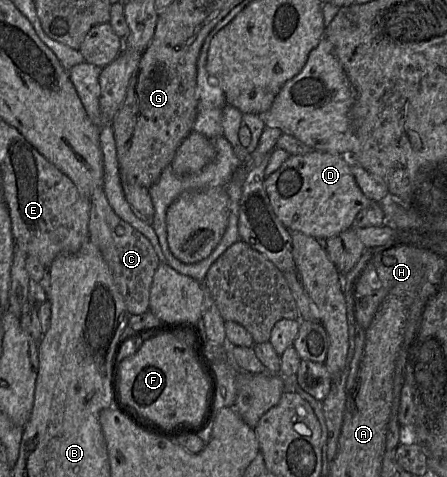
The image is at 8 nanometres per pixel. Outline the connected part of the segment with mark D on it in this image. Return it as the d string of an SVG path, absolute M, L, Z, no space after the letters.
M313 151L306 155L292 155L283 165L264 181L264 187L272 208L290 232L301 232L325 243L328 239L354 227L358 213L374 201L368 199L359 188L351 171L351 160L347 156Z

